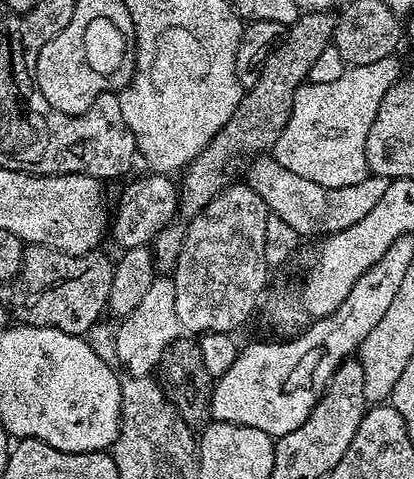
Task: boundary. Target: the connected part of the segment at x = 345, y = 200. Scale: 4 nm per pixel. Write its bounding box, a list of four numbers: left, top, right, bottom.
[244,153,390,237]

